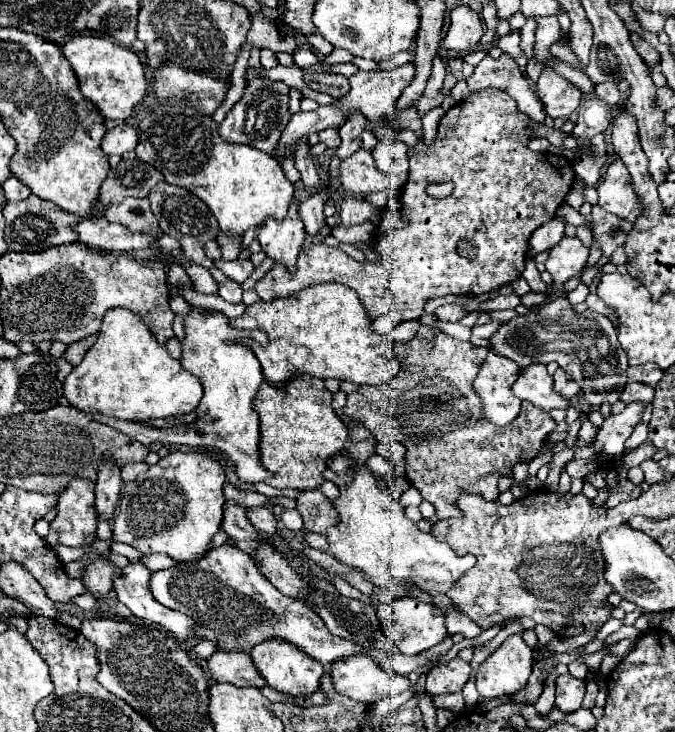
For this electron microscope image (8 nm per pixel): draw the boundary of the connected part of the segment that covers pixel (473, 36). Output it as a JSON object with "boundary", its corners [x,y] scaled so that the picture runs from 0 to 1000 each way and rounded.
{"boundary":[[[676,8],[667,14],[667,38],[655,55],[655,66],[664,71],[699,71],[714,46],[714,25],[693,8]]]}

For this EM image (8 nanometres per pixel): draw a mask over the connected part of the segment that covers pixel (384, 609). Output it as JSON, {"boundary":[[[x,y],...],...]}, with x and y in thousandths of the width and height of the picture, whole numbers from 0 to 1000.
{"boundary":[[[616,817],[581,820],[578,825],[560,828],[557,836],[560,836],[560,844],[566,850],[572,869],[593,885],[596,893],[604,893],[604,896],[622,893],[661,872],[658,836],[649,836],[649,831],[643,831],[640,825],[631,825],[625,820],[616,820]]]}

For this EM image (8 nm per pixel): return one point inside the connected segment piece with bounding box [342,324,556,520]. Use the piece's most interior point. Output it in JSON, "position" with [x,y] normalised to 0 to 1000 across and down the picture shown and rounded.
{"position":[637,556]}

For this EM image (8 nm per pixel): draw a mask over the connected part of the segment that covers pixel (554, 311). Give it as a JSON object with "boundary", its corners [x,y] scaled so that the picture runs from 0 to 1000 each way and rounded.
{"boundary":[[[836,404],[821,407],[818,413],[788,421],[782,429],[764,432],[744,443],[741,451],[726,462],[726,470],[732,481],[761,492],[767,500],[824,495],[836,508],[847,514],[853,525],[862,527],[868,549],[910,552],[919,546],[924,530],[907,519],[930,519],[927,481],[913,462],[907,440],[883,426],[850,426]]]}

